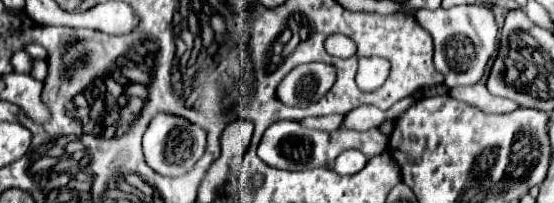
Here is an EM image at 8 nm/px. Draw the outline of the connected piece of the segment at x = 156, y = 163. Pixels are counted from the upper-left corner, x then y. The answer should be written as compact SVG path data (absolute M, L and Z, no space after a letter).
M157 115L151 121L147 133L143 135L143 153L147 165L159 175L167 175L167 177L185 175L205 153L205 131L201 127L195 127L183 117Z

